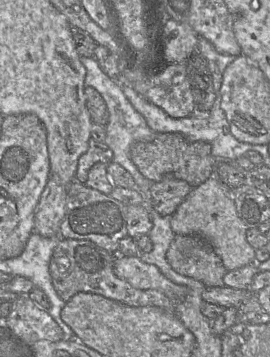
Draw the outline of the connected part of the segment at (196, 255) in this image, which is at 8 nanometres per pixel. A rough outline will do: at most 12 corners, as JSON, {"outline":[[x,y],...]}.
{"outline":[[175,235],[167,262],[206,287],[223,287],[228,272],[212,246]]}

